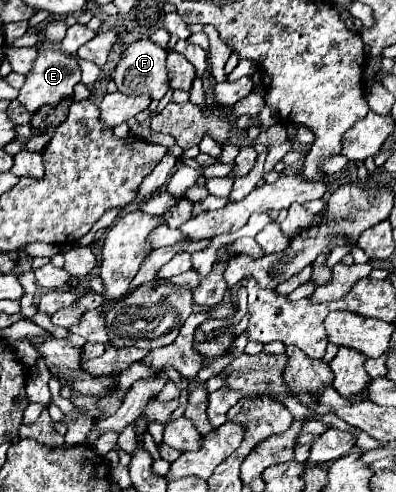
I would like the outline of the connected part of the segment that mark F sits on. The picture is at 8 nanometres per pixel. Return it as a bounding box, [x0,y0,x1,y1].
[113,39,169,99]

